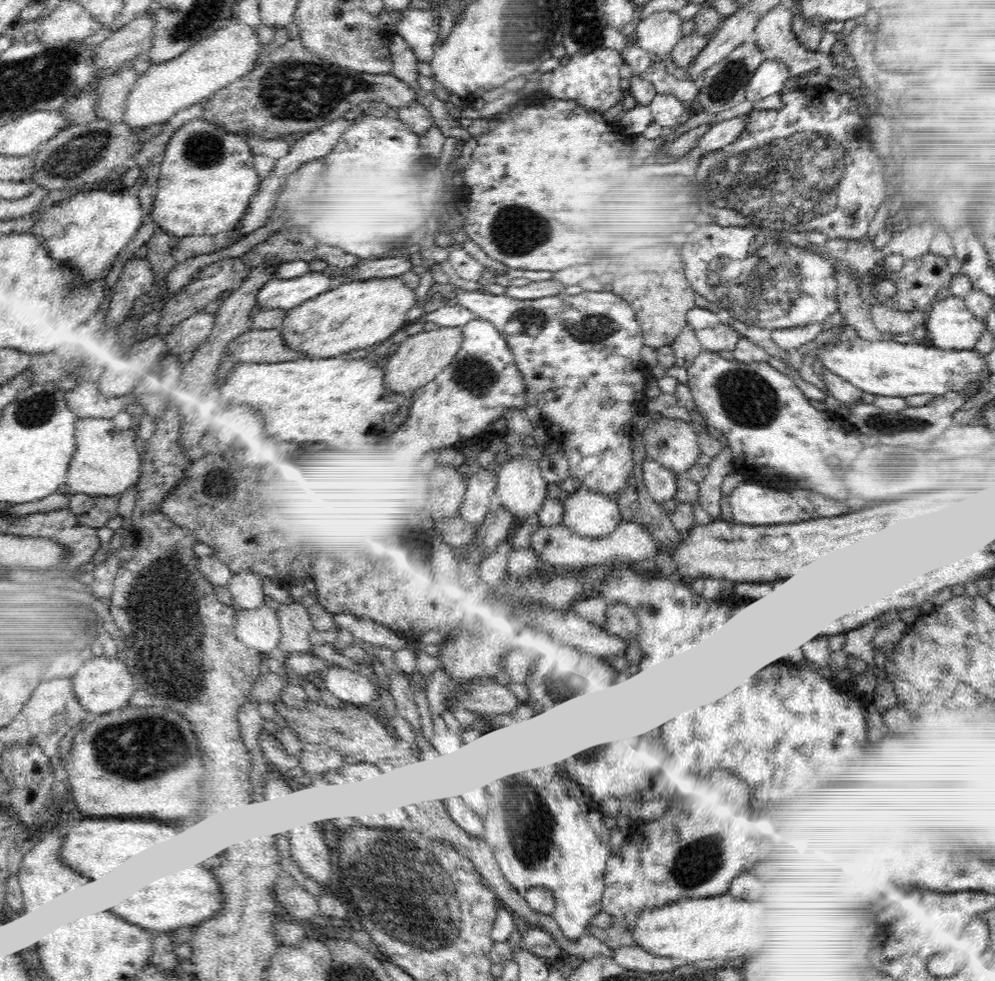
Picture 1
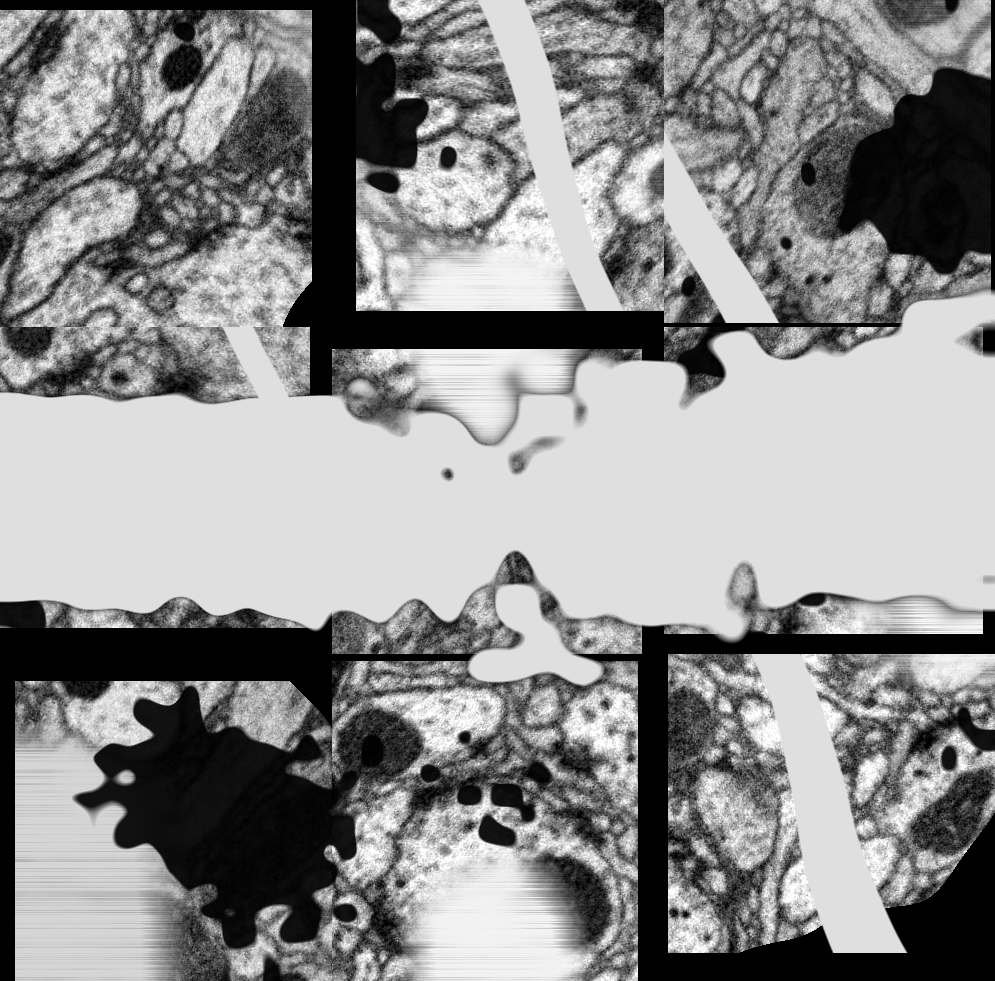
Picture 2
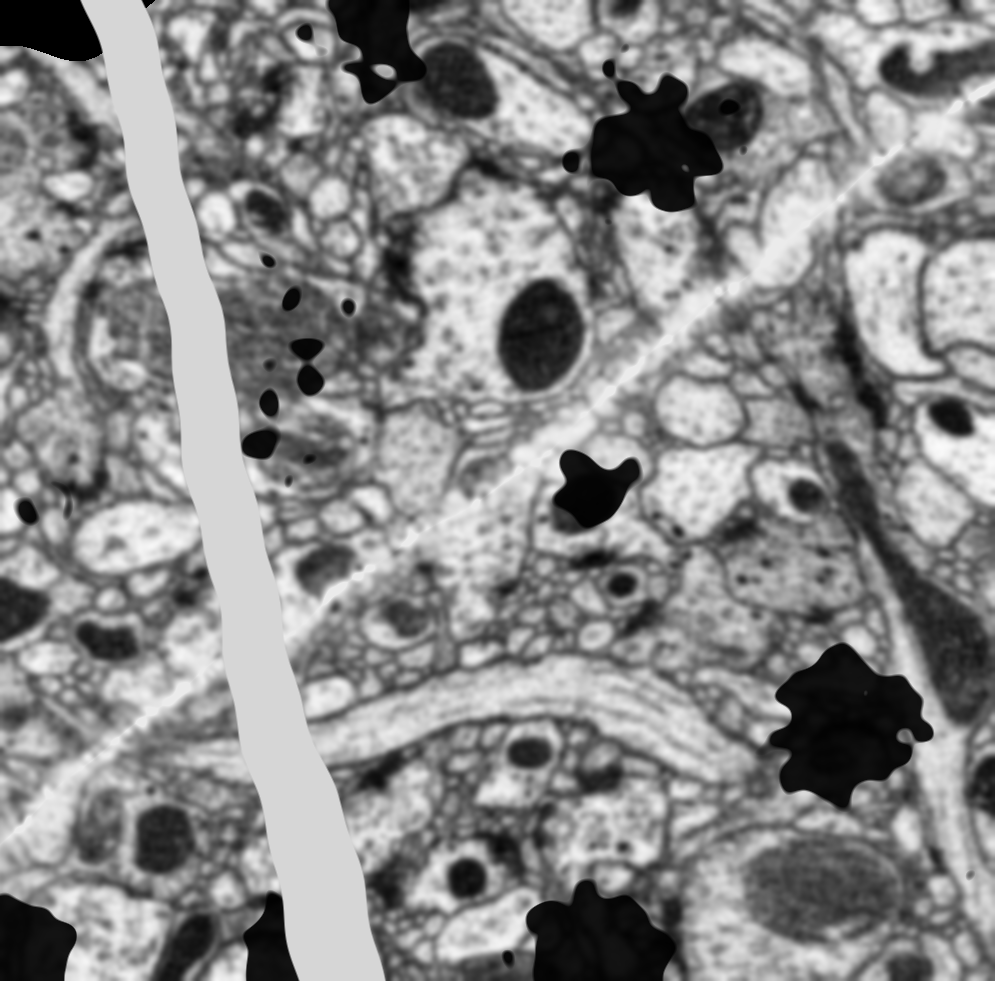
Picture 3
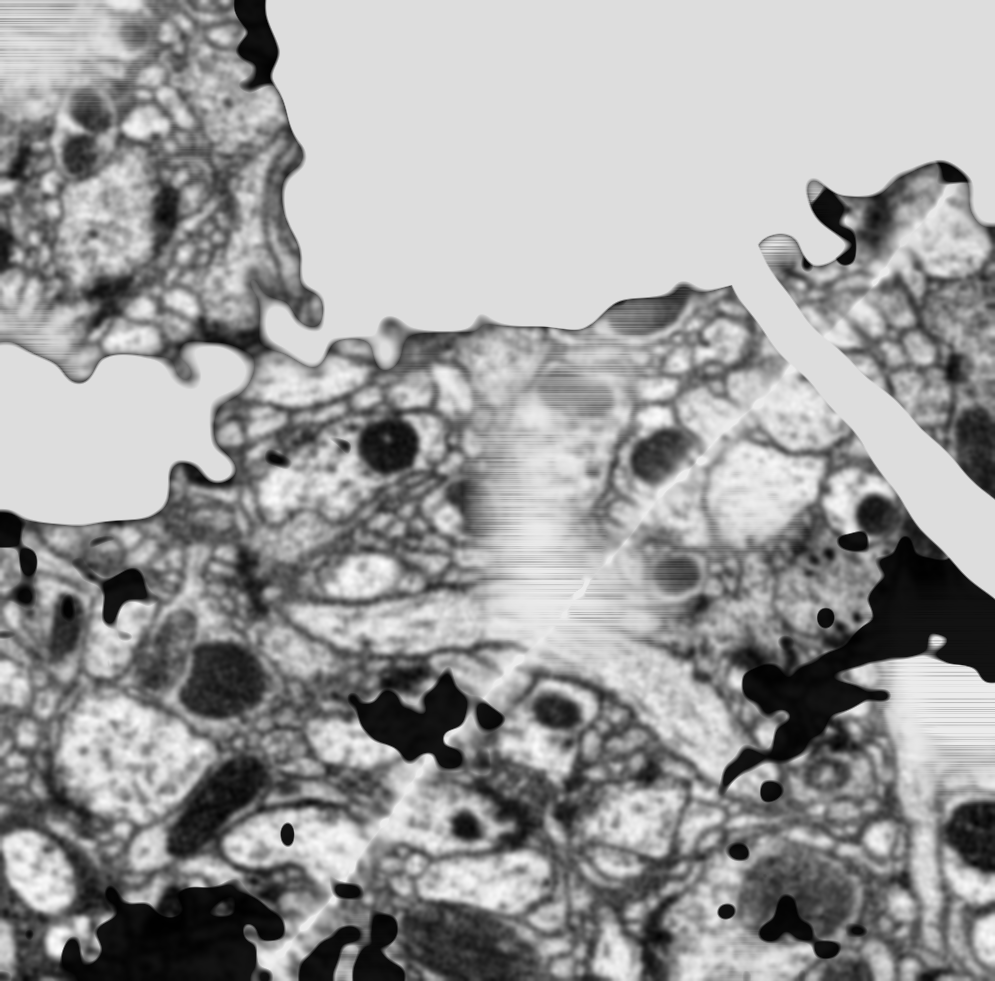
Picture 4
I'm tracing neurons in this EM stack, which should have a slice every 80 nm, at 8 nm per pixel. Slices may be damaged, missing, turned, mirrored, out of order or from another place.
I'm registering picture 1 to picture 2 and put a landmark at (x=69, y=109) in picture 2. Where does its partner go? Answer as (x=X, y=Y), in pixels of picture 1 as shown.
(x=795, y=742)

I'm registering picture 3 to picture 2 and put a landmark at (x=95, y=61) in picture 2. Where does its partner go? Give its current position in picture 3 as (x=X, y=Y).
(x=401, y=815)

